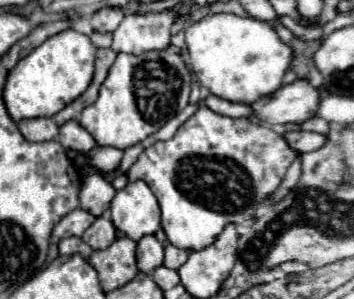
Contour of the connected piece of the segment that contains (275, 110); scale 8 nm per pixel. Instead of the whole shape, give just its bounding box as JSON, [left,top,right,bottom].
[252,80,320,124]

